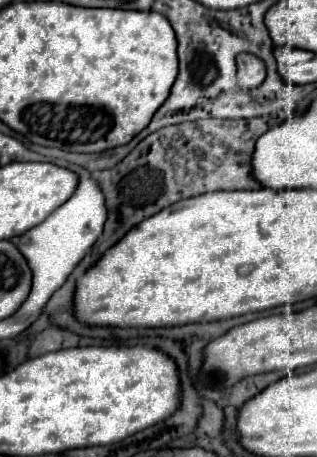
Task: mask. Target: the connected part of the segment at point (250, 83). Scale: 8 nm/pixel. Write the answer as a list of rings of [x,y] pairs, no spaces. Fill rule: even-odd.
[[[238,53],[236,65],[238,65],[238,85],[242,89],[254,89],[266,77],[264,61],[252,53]]]

